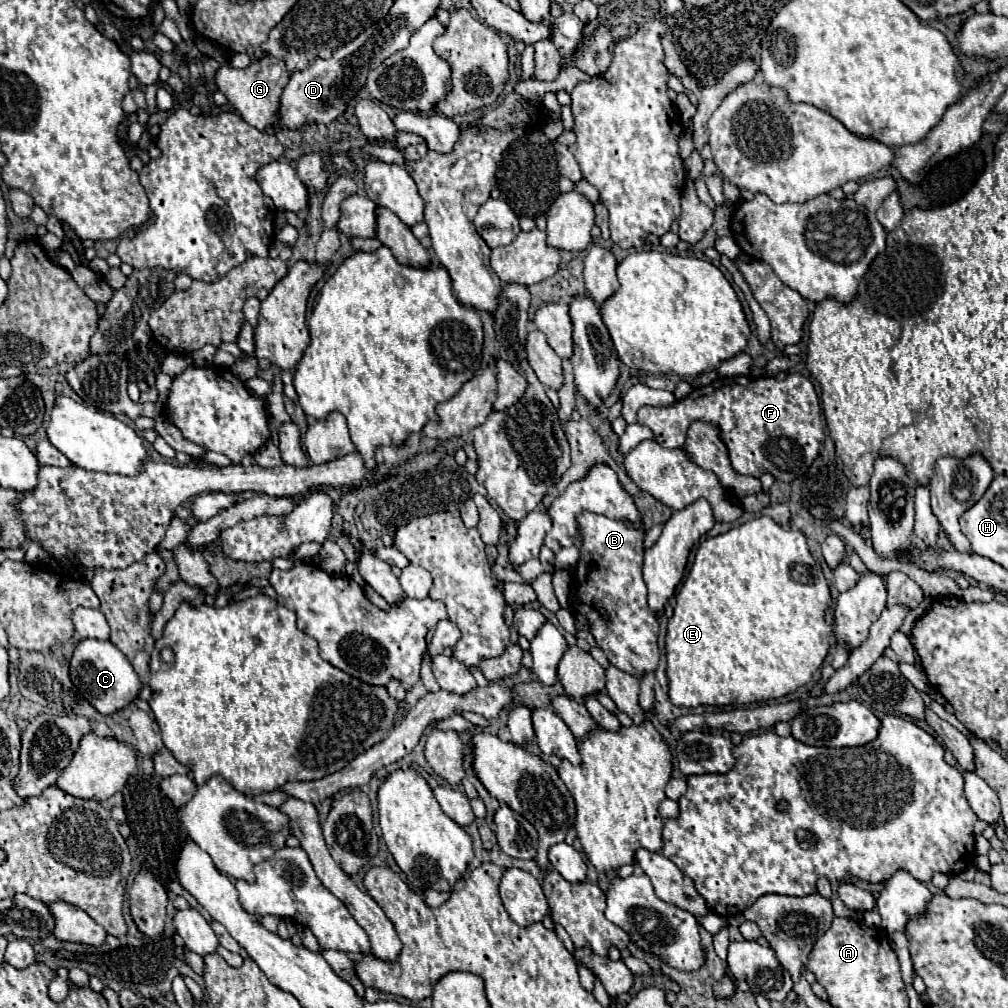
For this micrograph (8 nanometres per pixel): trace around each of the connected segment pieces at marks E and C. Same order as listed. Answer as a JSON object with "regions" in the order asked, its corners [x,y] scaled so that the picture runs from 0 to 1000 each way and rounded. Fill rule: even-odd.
{"regions":[[[[762,512],[748,514],[736,522],[730,522],[722,526],[720,530],[714,530],[710,534],[700,534],[688,552],[687,563],[677,579],[677,583],[671,589],[671,603],[667,613],[663,615],[663,627],[661,627],[661,653],[663,653],[663,675],[665,675],[665,694],[669,700],[675,702],[690,702],[690,700],[722,700],[722,698],[746,698],[746,696],[756,696],[764,692],[776,692],[794,681],[802,679],[808,671],[808,667],[815,661],[821,643],[823,643],[823,631],[825,631],[825,621],[819,619],[819,605],[823,603],[825,593],[823,593],[823,583],[821,577],[813,565],[813,560],[806,554],[800,534],[794,526],[788,524],[778,524],[770,520]]],[[[79,635],[69,653],[69,675],[77,687],[103,710],[125,702],[139,687],[141,679],[127,653],[107,635]]]]}

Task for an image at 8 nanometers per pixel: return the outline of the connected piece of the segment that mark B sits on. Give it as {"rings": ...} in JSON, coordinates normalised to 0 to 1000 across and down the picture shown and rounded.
{"rings":[[[589,508],[573,510],[571,520],[577,540],[575,554],[567,562],[569,605],[585,619],[583,625],[605,659],[637,675],[639,669],[653,663],[655,655],[651,639],[653,615],[651,609],[643,605],[643,585],[635,569],[641,528],[623,516],[609,516]]]}

